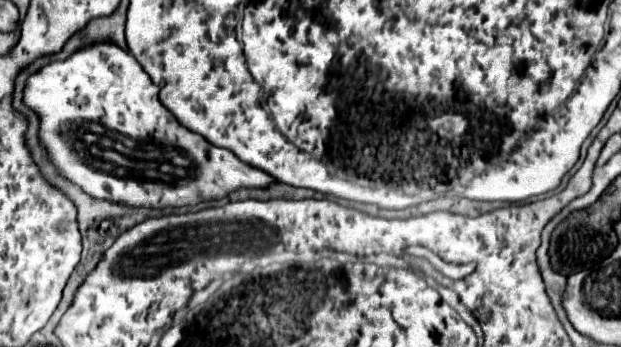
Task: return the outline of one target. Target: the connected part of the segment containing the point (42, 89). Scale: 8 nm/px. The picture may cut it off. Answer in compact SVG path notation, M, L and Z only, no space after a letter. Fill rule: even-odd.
M98 42L94 46L84 46L80 50L76 50L70 58L66 58L64 62L52 62L44 68L40 68L38 72L34 72L24 86L24 104L36 112L36 116L40 118L40 130L38 130L38 140L46 150L46 156L50 160L50 164L58 170L58 174L70 182L74 182L84 194L98 198L98 200L108 200L120 206L130 206L130 208L180 208L180 206L196 206L204 200L220 200L224 196L228 196L230 192L236 192L240 188L268 188L270 184L276 182L276 178L272 178L270 174L252 168L248 164L244 164L242 160L238 160L230 150L226 148L218 148L214 144L210 144L204 136L190 132L188 128L184 128L172 112L168 112L160 100L158 100L158 86L152 84L152 80L144 74L142 66L138 64L138 60L128 52L122 50L120 46L114 46L114 42Z

